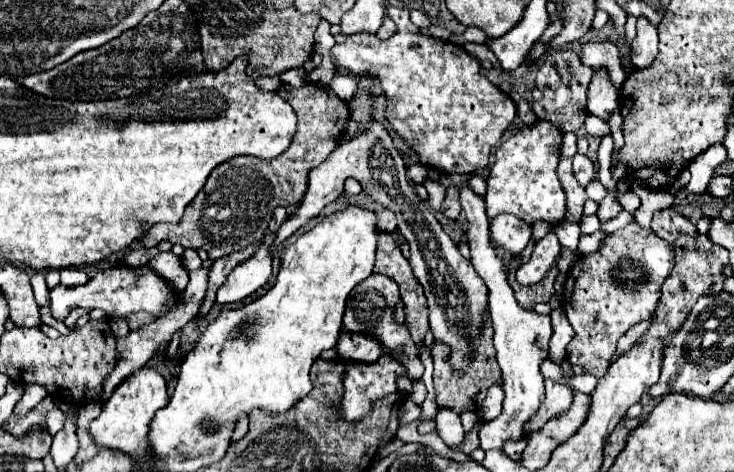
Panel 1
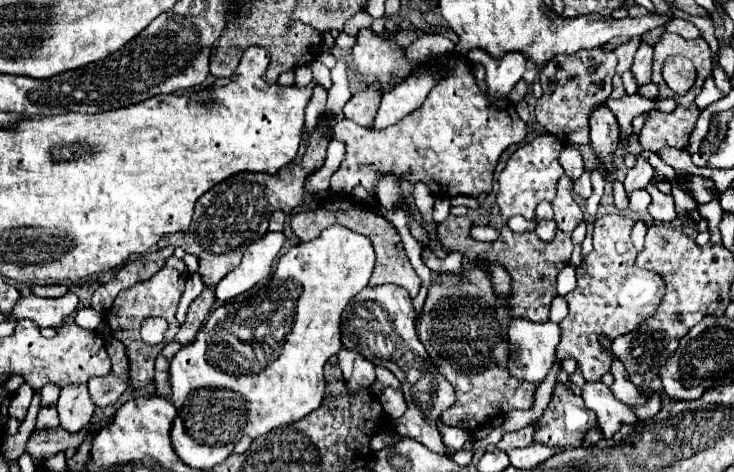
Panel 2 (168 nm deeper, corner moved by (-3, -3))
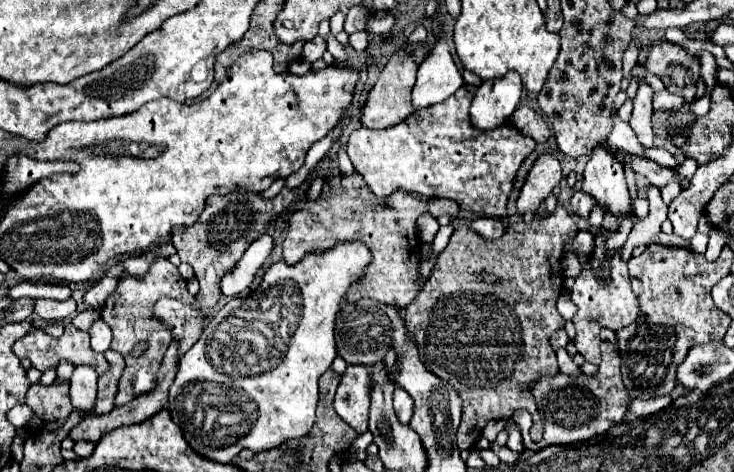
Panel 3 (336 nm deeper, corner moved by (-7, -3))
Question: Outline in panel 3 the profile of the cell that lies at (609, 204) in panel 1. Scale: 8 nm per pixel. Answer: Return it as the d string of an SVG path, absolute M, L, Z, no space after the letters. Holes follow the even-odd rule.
M640 83L636 99L634 99L634 111L632 111L632 119L630 119L630 127L634 129L638 141L644 147L652 147L652 125L650 125L650 117L652 117L652 89L646 83Z

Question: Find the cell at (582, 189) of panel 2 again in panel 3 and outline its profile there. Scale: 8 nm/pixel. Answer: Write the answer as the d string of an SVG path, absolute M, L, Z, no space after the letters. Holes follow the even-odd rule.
M582 191L574 193L572 201L570 201L570 211L572 215L578 215L578 217L588 217L590 211L594 207L594 199L590 195L584 195Z

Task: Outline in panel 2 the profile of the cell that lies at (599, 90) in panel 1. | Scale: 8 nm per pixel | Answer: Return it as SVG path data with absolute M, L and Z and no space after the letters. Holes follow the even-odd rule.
M606 105L594 107L590 113L590 143L596 155L602 159L604 169L614 169L610 161L618 143L618 131L616 115Z

